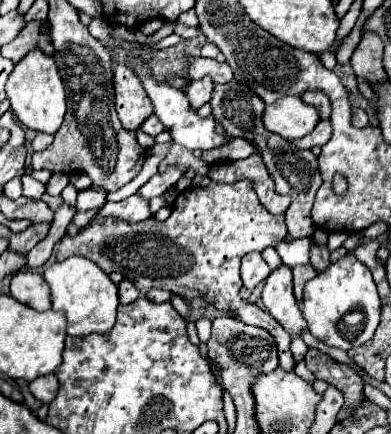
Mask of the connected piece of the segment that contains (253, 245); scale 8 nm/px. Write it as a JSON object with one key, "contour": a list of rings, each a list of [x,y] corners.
{"contour":[[[210,183],[204,189],[184,189],[176,197],[172,215],[166,221],[150,217],[144,223],[134,225],[120,223],[120,219],[100,219],[98,223],[92,223],[74,239],[66,237],[58,245],[56,261],[64,261],[72,255],[82,255],[102,267],[104,273],[122,273],[142,295],[152,289],[166,289],[186,299],[202,297],[216,309],[226,313],[230,309],[234,317],[238,317],[246,325],[262,327],[276,339],[280,367],[290,373],[294,371],[294,357],[288,349],[290,333],[258,305],[246,303],[238,297],[238,288],[242,287],[242,257],[248,251],[264,251],[266,247],[274,247],[284,237],[284,215],[268,213],[252,191],[252,183]]]}

